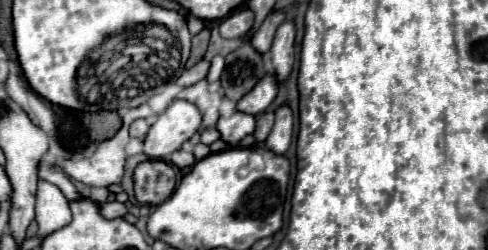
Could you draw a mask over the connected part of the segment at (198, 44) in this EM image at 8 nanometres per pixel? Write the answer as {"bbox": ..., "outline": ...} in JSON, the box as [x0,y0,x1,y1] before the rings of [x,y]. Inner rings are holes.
{"bbox":[186,29,210,67],"outline":[[[202,29],[198,35],[192,37],[192,53],[190,53],[190,59],[186,61],[186,67],[196,65],[204,57],[206,47],[208,47],[208,39],[210,39],[210,29]]]}

